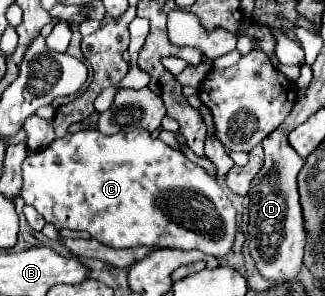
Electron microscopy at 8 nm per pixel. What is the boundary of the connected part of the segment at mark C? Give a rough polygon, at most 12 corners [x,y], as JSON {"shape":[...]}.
{"shape":[[81,129],[21,197],[107,247],[225,257],[237,211],[147,129]]}

